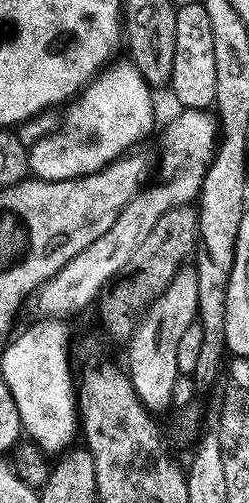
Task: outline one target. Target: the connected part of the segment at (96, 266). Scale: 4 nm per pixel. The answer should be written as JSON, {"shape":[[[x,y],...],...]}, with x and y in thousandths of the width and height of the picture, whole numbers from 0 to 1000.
{"shape":[[[751,219],[715,221],[719,229],[671,249],[651,260],[651,302],[627,308],[627,356],[635,364],[618,372],[582,370],[546,388],[530,400],[486,417],[466,443],[430,463],[369,479],[349,495],[313,503],[289,519],[257,527],[241,541],[213,547],[165,575],[145,583],[137,600],[157,618],[157,628],[189,632],[253,632],[273,622],[297,622],[361,608],[398,592],[414,575],[490,539],[498,527],[514,523],[518,513],[546,503],[550,491],[594,471],[602,457],[639,439],[659,423],[675,423],[711,412],[743,412],[775,406],[799,394],[799,374],[787,370],[823,350],[843,324],[859,316],[859,306],[880,288],[880,241],[839,219]]]}

